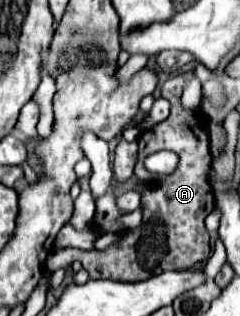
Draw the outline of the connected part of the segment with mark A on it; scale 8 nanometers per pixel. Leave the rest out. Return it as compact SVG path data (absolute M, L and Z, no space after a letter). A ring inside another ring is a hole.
M184 71L176 77L170 77L160 85L160 95L170 101L170 117L160 125L154 125L150 131L140 133L138 137L138 163L134 175L152 183L152 191L142 191L142 223L136 229L120 233L120 241L110 245L104 251L80 251L80 249L54 249L46 267L50 271L70 267L72 261L82 261L84 269L94 279L112 279L112 281L146 281L152 275L160 275L162 271L178 271L192 269L208 259L208 231L204 227L206 215L214 209L214 193L208 181L208 169L212 163L212 153L208 149L208 129L206 121L200 113L186 111L182 107L182 89L194 77L194 71ZM170 147L170 151L180 155L178 169L168 177L152 177L144 171L144 157L152 151L162 151Z

